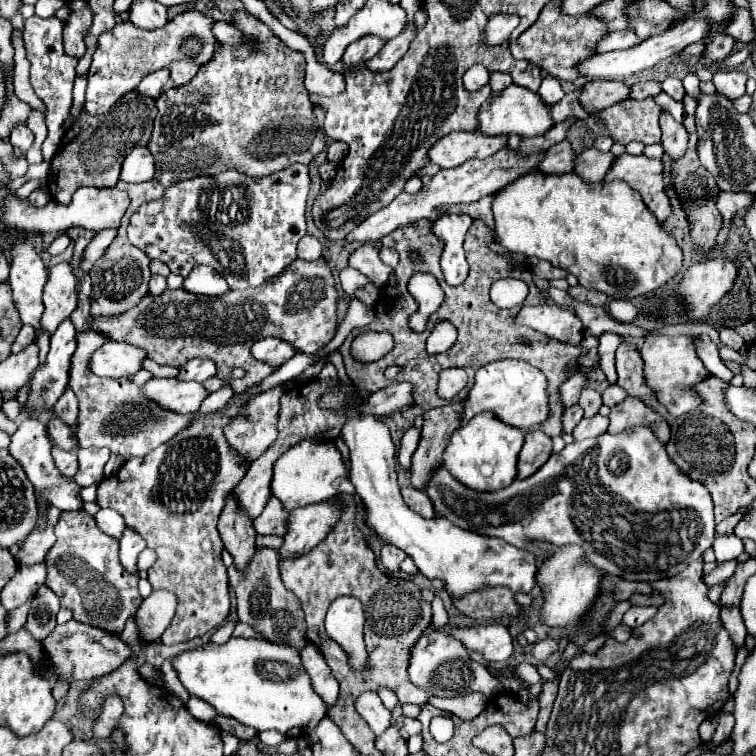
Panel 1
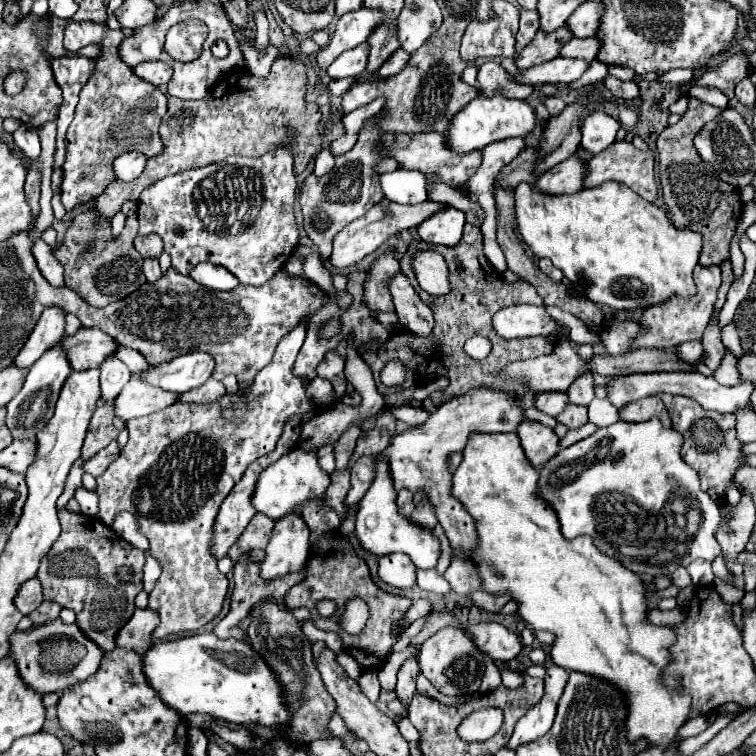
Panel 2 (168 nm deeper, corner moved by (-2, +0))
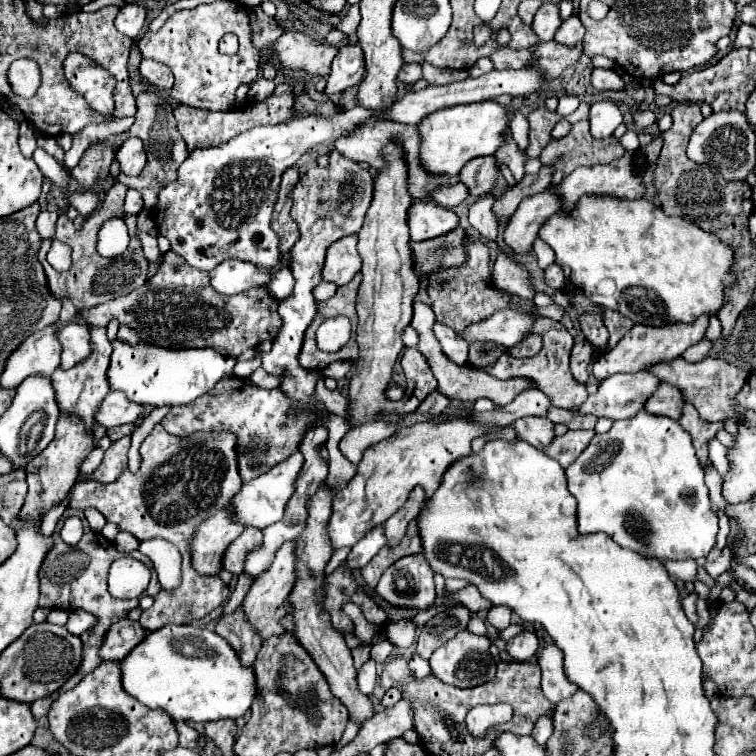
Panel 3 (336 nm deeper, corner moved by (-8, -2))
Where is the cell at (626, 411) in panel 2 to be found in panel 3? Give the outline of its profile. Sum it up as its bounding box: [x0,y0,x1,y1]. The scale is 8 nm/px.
[646,383,684,419]

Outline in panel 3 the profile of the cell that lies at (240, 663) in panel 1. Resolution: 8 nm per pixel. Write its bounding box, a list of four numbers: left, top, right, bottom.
[120,625,256,721]

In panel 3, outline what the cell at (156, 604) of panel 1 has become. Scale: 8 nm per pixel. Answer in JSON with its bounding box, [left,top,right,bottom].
[98,621,146,661]

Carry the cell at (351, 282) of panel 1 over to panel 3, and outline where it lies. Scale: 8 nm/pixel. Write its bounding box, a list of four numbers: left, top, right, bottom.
[313,281,338,301]

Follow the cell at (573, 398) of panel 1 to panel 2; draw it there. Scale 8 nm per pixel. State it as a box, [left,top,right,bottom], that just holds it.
[536,391,570,417]

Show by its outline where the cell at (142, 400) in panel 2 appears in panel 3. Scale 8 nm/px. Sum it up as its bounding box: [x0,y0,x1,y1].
[94,393,152,429]

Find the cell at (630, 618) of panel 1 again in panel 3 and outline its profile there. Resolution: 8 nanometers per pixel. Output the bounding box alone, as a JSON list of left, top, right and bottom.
[682,593,698,623]

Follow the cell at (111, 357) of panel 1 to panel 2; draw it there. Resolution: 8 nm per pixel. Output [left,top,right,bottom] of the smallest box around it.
[62,327,122,371]

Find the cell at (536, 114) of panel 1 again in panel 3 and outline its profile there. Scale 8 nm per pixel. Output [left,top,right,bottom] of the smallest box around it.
[418,101,508,177]

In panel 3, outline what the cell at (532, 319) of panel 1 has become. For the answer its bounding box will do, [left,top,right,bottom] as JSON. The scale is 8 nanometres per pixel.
[460,309,534,347]

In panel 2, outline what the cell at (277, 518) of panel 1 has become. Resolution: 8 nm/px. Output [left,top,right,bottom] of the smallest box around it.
[228,513,274,561]

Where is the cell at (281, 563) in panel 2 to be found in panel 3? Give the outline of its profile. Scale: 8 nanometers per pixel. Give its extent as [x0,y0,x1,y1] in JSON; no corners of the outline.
[242,541,294,643]

